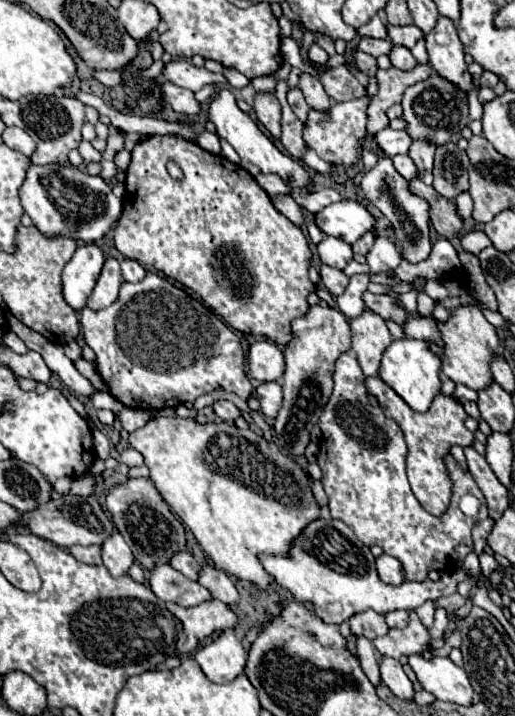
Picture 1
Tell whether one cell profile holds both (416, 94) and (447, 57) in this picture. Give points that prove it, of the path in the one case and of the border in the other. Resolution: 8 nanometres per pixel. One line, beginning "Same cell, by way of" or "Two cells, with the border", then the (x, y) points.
Two cells, with the border (434, 72), (437, 72), (444, 80), (456, 85), (456, 88), (459, 88), (463, 93), (468, 94)

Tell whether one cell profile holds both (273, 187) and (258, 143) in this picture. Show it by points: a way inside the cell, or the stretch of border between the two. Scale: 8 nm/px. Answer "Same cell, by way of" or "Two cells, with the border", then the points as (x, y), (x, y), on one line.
Two cells, with the border (254, 177), (258, 174), (277, 174), (283, 179), (283, 181), (285, 181), (285, 183), (289, 183), (290, 187), (294, 191)

